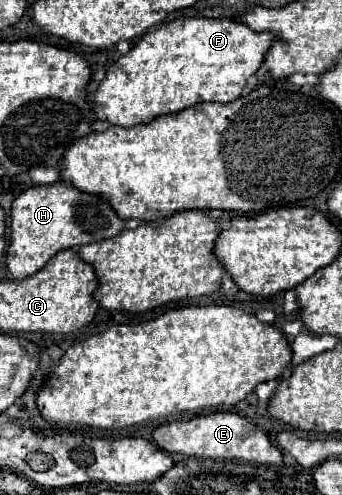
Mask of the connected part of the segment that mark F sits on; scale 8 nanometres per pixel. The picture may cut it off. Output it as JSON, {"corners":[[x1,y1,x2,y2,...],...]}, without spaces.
{"corners":[[175,18,149,30,125,56,107,68,105,78,97,82,91,108,95,114,103,114,113,126,135,126,159,114,175,114,199,102,233,102,239,98,247,78,261,66,273,40,275,36,271,32,253,32,245,24,229,18]]}

